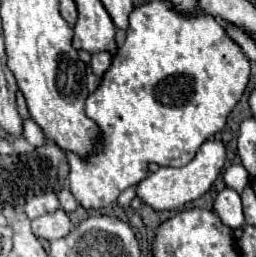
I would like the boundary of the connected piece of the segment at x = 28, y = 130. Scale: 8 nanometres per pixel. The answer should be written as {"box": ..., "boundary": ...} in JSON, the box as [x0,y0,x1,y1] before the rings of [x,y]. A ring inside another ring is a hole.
{"box":[23,120,47,147],"boundary":[[[33,120],[23,121],[23,136],[34,147],[42,146],[47,142],[43,131]]]}

